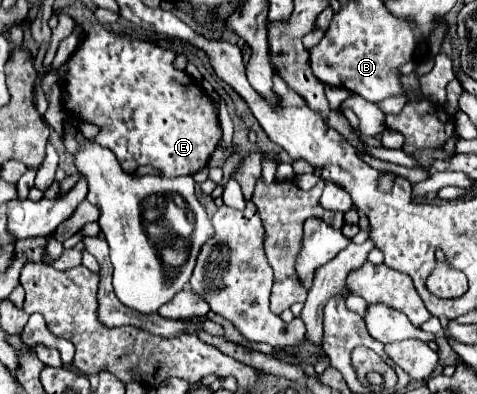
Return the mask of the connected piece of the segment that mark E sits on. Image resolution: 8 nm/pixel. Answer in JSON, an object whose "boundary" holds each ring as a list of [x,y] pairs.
{"boundary":[[[94,22],[84,34],[80,48],[68,62],[70,72],[66,78],[64,106],[78,110],[84,122],[94,122],[100,126],[100,134],[94,140],[116,154],[124,172],[134,172],[138,166],[150,164],[158,168],[162,176],[196,174],[208,164],[210,154],[222,136],[210,98],[202,94],[194,78],[176,70],[172,60],[174,52],[170,50],[108,32],[100,22]]]}

